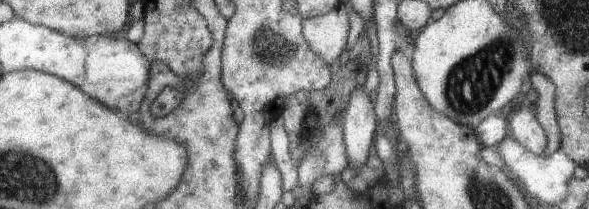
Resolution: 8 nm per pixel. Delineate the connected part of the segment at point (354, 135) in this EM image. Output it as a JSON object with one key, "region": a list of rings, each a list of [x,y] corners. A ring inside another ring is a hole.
{"region":[[[371,86],[359,87],[352,92],[348,107],[344,110],[343,138],[348,158],[350,175],[356,168],[361,168],[369,156],[369,148],[373,144],[376,131],[374,103],[369,99]]]}

